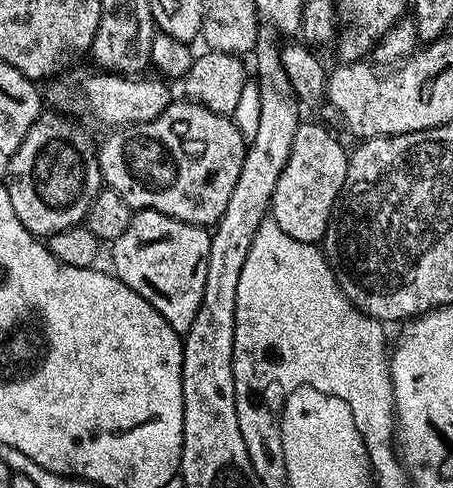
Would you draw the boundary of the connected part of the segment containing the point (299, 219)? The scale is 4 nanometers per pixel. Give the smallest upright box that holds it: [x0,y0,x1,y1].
[270,123,348,245]

